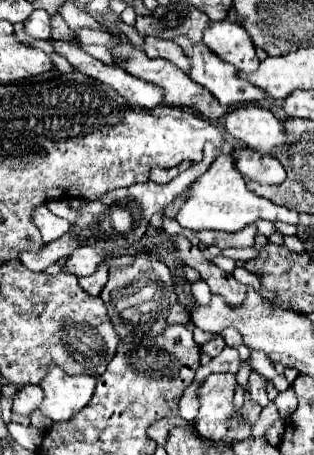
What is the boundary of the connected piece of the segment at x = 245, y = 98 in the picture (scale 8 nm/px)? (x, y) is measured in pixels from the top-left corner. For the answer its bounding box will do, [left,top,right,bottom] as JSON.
[174,36,268,106]

